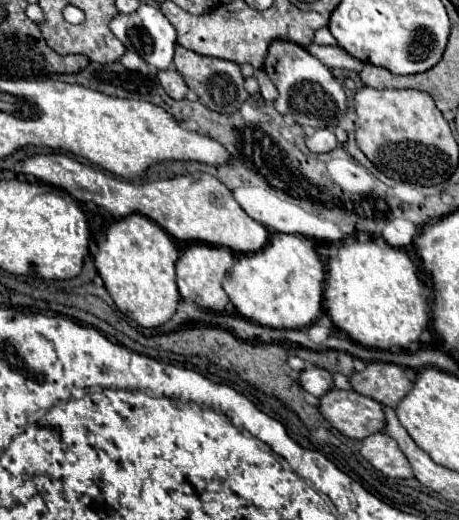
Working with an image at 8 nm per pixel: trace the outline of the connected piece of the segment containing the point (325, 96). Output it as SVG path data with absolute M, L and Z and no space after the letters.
M284 39L272 41L268 47L264 71L280 93L274 101L274 109L280 115L292 113L298 125L330 129L336 127L340 119L346 115L348 99L344 93L344 85L332 75L332 71L324 63L310 55L302 45Z

